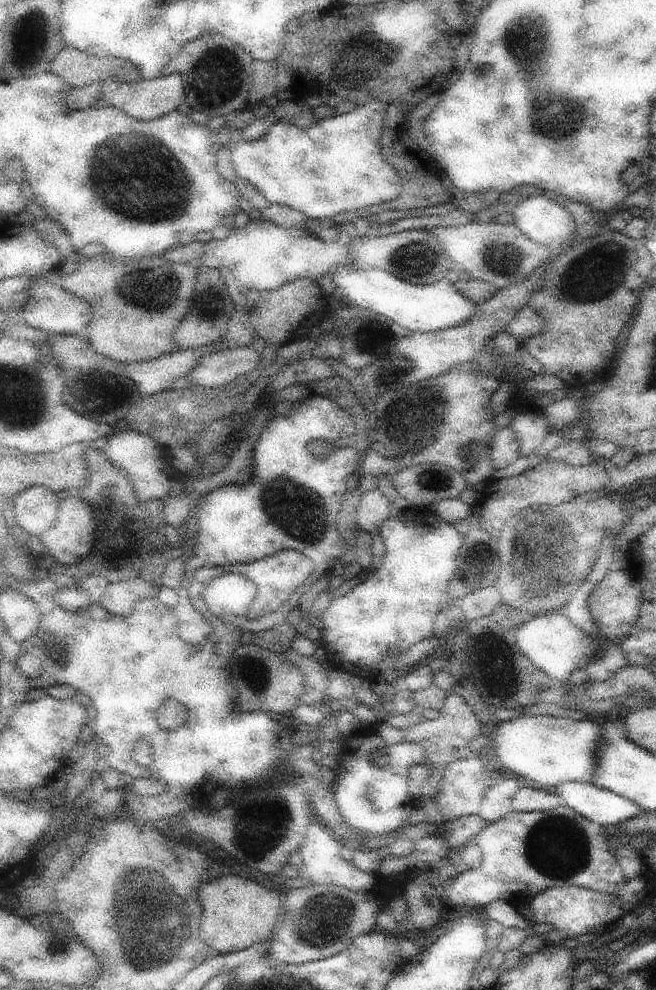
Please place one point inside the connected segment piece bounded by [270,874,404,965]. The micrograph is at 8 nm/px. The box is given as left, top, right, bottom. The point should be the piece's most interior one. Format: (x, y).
(318, 924)

